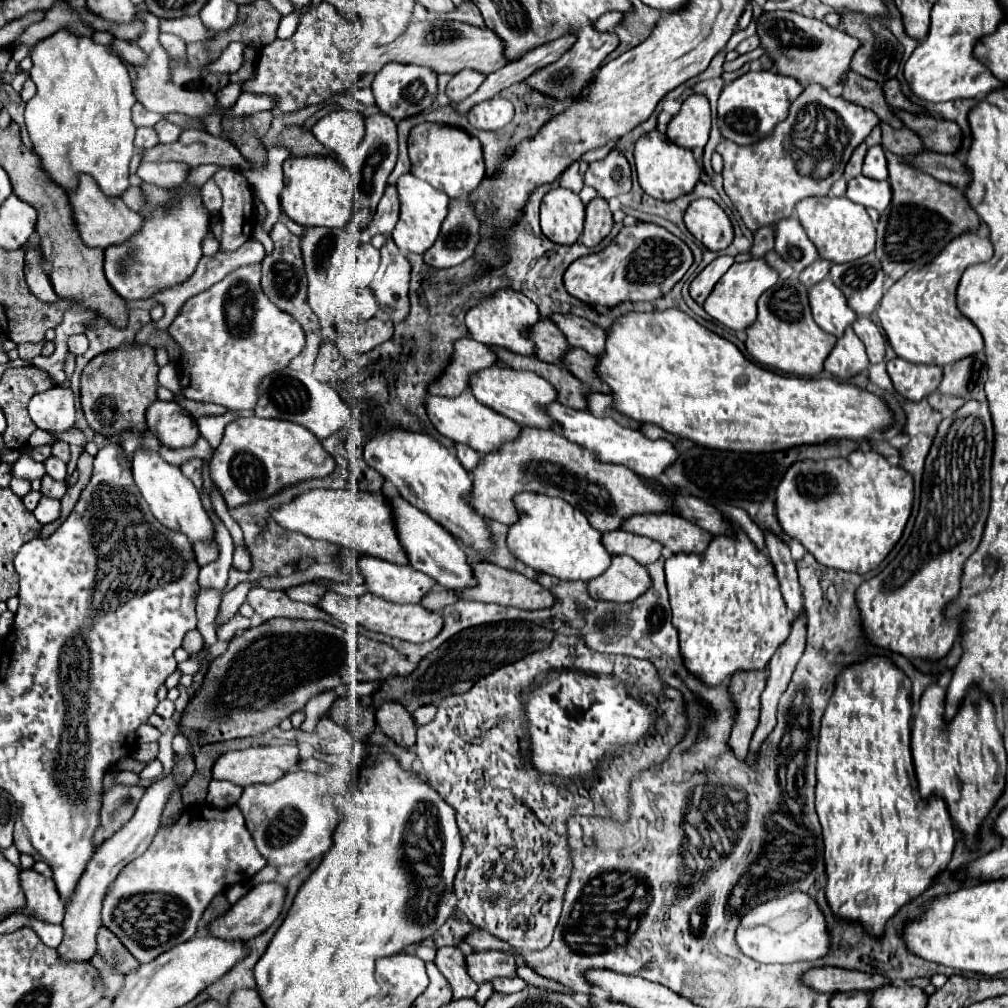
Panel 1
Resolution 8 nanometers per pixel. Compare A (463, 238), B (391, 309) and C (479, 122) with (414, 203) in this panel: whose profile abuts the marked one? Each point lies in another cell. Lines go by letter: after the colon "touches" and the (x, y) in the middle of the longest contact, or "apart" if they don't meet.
A: touches (441, 227)
B: touches (397, 246)
C: apart

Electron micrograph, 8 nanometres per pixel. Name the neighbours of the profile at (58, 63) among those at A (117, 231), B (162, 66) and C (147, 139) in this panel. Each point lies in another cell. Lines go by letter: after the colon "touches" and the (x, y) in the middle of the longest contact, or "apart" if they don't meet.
A: touches (95, 183)
B: touches (133, 92)
C: touches (133, 138)

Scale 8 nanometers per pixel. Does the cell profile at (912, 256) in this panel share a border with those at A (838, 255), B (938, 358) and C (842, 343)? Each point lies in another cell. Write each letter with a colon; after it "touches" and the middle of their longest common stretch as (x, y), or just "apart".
A: touches (875, 237)
B: touches (939, 252)
C: apart

